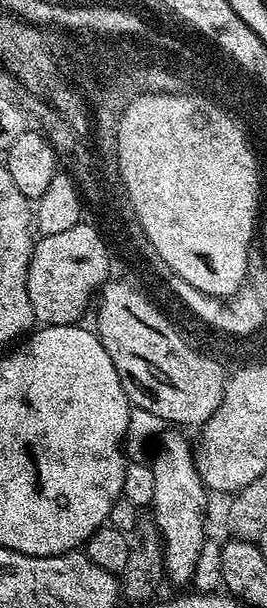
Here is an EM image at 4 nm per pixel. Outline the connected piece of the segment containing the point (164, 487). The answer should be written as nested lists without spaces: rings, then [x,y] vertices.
[[[168,429],[158,440],[155,457],[150,463],[154,473],[154,497],[150,511],[163,540],[165,576],[169,582],[187,586],[196,571],[203,543],[208,539],[204,511],[210,493],[200,479],[193,446],[180,433],[183,432]]]

